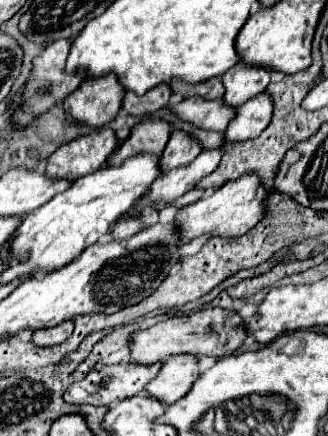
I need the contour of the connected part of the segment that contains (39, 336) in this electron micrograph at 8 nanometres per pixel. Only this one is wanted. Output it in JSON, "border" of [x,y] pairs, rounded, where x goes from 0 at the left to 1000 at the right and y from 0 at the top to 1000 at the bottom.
{"border":[[[192,736],[192,741],[168,745],[168,750],[143,755],[143,759],[107,759],[95,782],[107,787],[107,796],[162,796],[162,791],[192,787],[216,768],[216,759],[223,759],[223,741]]]}

